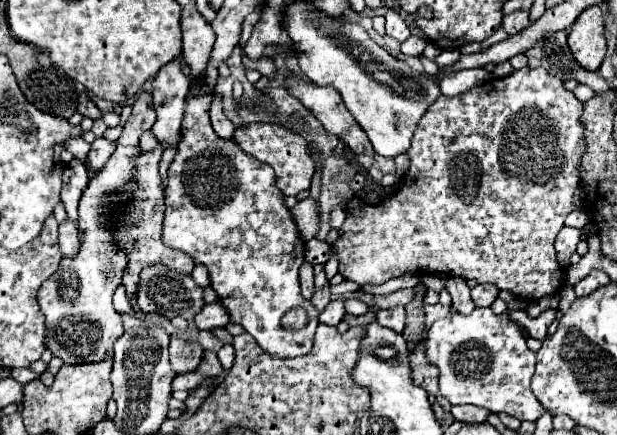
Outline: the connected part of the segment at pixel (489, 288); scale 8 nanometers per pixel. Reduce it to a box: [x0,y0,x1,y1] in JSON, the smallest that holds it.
[472,283,500,307]

